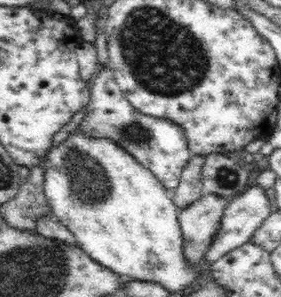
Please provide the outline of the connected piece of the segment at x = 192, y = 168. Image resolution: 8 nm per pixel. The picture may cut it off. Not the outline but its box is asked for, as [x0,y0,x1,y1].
[172,154,205,209]

